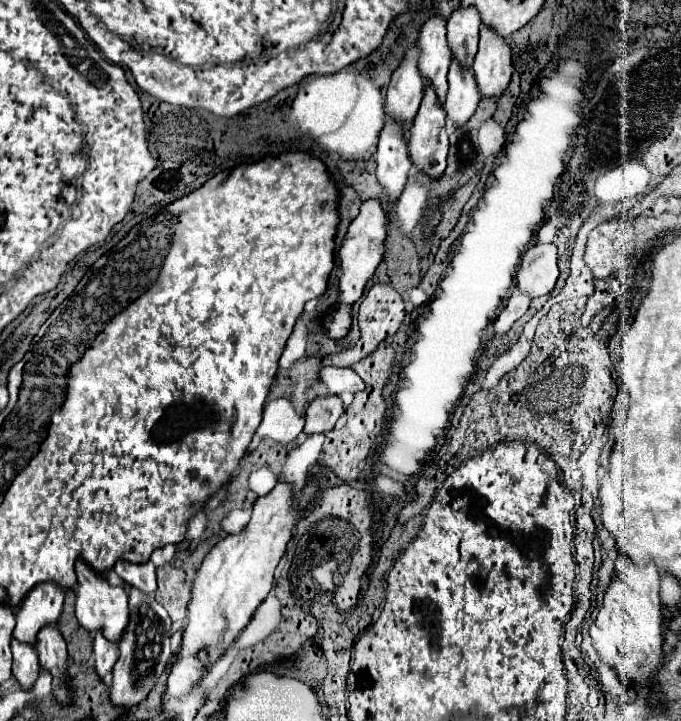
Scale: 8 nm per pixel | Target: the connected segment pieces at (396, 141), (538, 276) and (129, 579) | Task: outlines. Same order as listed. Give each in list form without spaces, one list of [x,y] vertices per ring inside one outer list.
[[[386,118],[386,126],[380,134],[376,164],[376,178],[388,194],[388,202],[398,202],[412,164],[408,158],[408,144],[400,132],[400,124],[396,124],[392,118]]]
[[[536,244],[522,256],[516,274],[516,286],[522,294],[530,298],[546,296],[554,290],[560,276],[556,264],[556,246],[554,244]]]
[[[122,560],[114,566],[114,572],[120,576],[122,582],[126,582],[132,588],[138,588],[144,594],[156,592],[156,572],[152,562],[144,564],[124,564]]]

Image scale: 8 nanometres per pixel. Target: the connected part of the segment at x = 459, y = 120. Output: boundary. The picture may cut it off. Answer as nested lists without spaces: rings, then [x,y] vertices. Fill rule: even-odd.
[[[454,62],[448,72],[448,84],[450,88],[444,102],[444,112],[450,126],[462,128],[476,112],[476,106],[480,102],[478,88],[474,88],[472,72],[470,70],[462,72]]]

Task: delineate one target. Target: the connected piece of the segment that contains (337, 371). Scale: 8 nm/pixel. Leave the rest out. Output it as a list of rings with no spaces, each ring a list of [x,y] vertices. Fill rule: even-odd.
[[[322,368],[320,370],[320,380],[328,386],[330,394],[344,394],[344,392],[360,392],[366,388],[364,380],[350,368]]]

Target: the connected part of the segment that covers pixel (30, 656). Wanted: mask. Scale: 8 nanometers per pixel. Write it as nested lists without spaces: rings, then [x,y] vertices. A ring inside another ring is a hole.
[[[12,640],[12,654],[14,654],[12,674],[18,680],[20,688],[24,692],[30,692],[40,676],[40,664],[38,664],[36,650],[30,648],[28,644],[18,644],[18,640]]]

